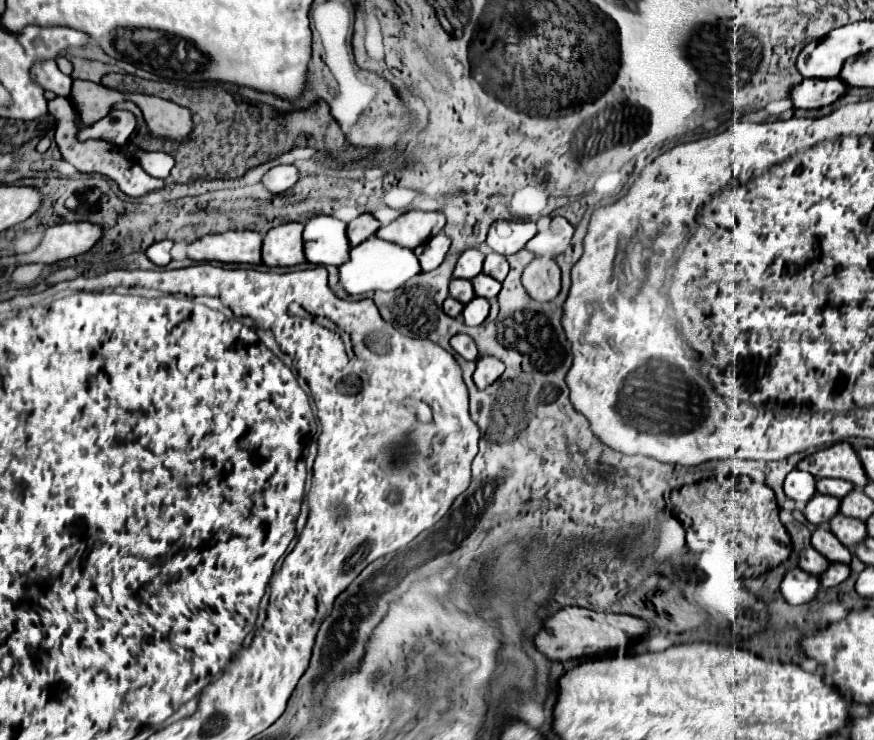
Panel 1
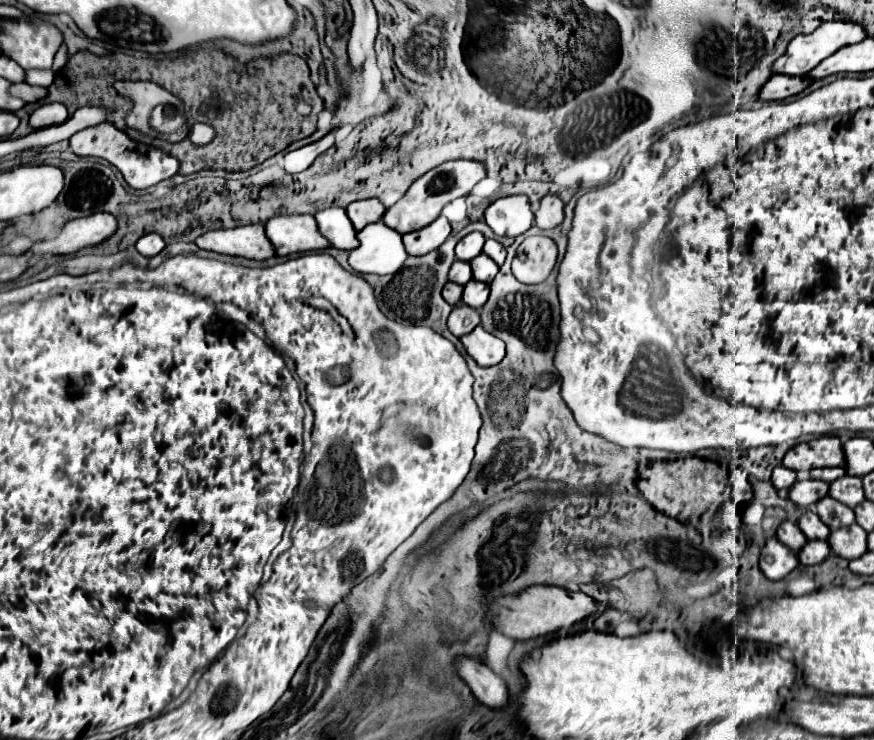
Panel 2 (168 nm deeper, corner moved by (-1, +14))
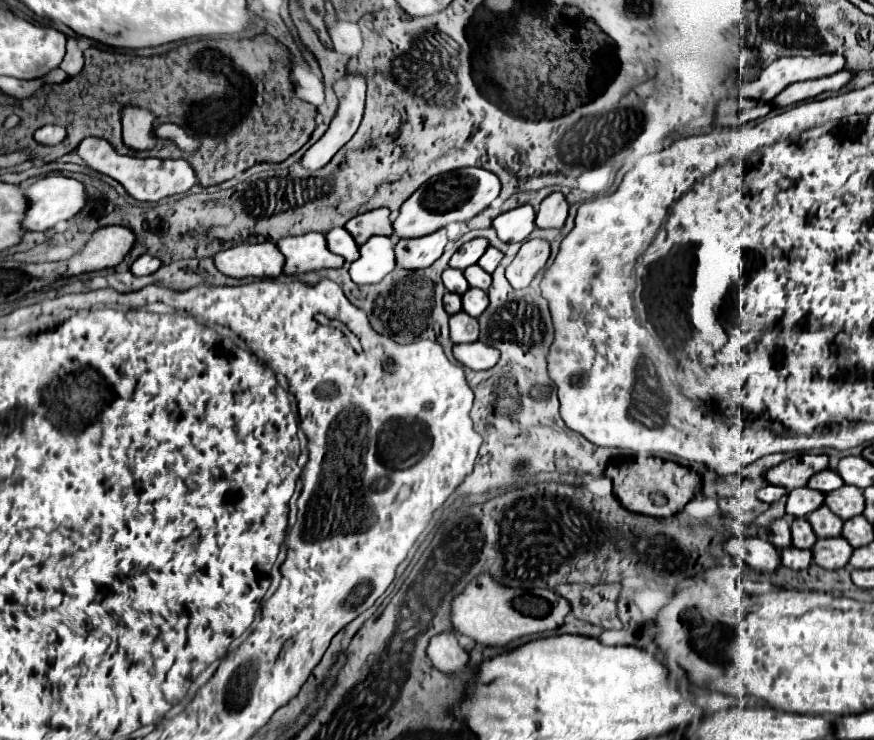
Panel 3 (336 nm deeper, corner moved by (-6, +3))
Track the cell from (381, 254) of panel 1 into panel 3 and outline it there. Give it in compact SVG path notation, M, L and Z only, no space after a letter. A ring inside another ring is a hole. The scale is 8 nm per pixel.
M372 237L360 247L360 257L350 263L350 279L358 285L378 283L396 269L394 263L394 239L392 237Z

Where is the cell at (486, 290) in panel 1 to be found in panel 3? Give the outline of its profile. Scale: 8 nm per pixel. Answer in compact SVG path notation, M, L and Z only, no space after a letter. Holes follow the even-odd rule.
M472 265L472 267L466 267L464 269L464 277L468 281L470 287L478 287L478 289L488 289L490 283L492 283L492 275L488 275L482 267L478 265Z

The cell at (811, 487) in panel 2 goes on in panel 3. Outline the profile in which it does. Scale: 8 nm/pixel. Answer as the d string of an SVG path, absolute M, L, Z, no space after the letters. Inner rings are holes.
M798 487L790 491L786 501L786 513L794 517L806 517L808 513L816 511L824 503L824 495L810 489L810 487Z

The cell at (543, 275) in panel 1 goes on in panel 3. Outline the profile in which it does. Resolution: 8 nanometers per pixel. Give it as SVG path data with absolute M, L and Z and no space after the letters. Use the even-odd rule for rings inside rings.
M528 239L522 243L514 261L506 267L506 279L514 289L530 285L534 275L546 265L550 257L550 245L544 239Z

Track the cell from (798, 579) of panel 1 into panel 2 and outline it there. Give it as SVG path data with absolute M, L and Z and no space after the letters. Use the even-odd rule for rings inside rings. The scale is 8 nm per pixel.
M767 540L767 544L761 550L759 566L769 580L783 580L799 566L799 558L779 540Z

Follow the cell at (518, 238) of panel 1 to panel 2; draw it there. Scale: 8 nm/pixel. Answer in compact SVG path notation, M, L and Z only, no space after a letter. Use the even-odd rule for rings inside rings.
M527 196L499 198L485 210L485 222L497 236L519 236L533 226L533 218Z

